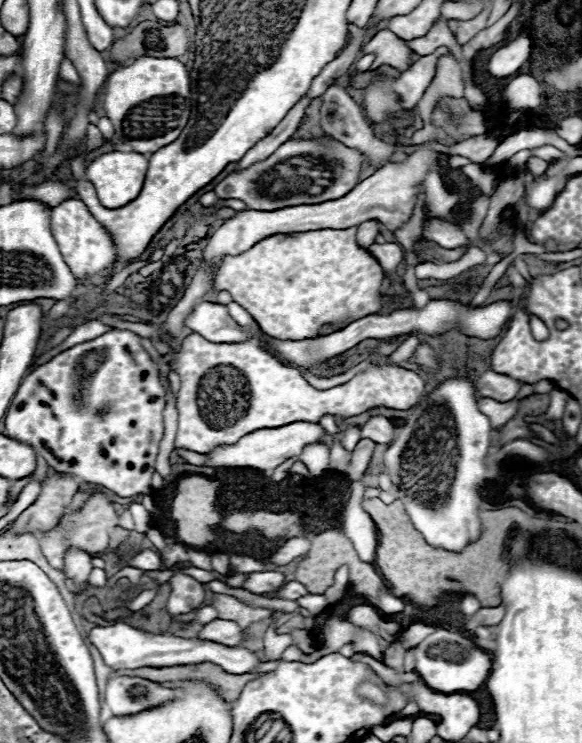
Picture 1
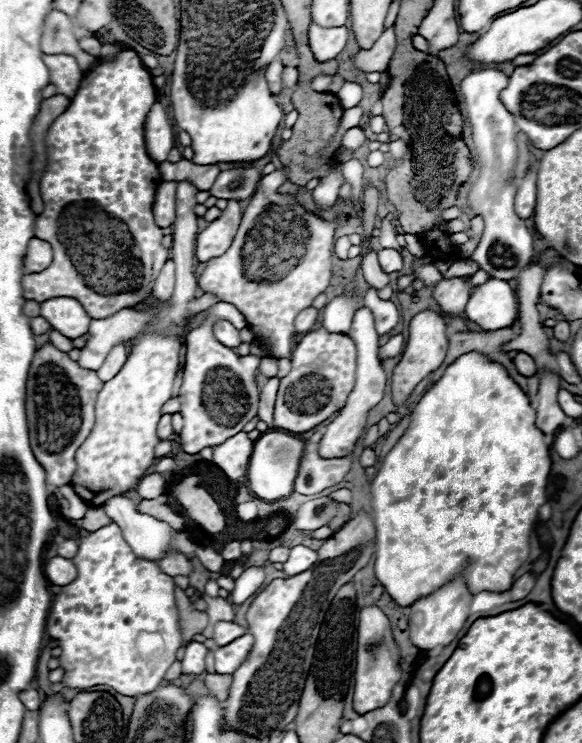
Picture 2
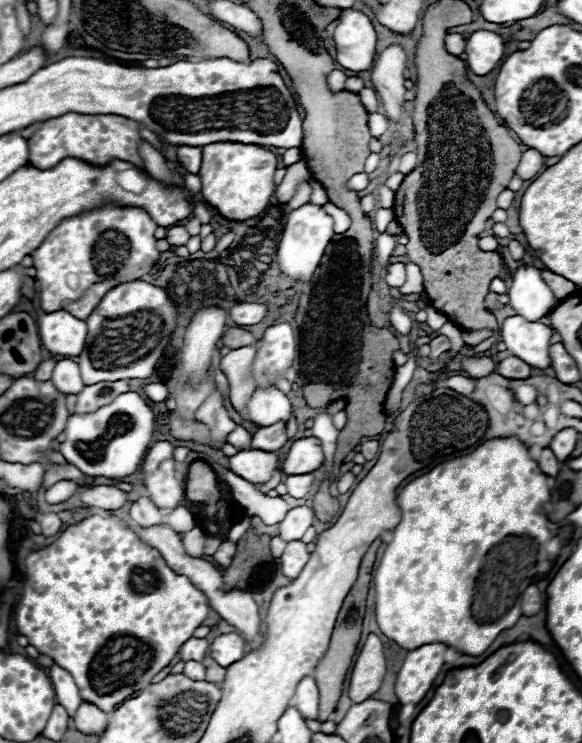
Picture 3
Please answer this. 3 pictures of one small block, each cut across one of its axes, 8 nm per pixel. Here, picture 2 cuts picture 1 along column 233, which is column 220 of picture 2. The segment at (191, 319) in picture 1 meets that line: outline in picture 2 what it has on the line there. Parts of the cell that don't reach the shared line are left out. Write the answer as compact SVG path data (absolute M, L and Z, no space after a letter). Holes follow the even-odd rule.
M216 320L214 326L212 326L212 332L214 332L214 338L218 342L222 342L224 346L238 346L240 344L240 334L238 334L238 328L234 328L228 320Z

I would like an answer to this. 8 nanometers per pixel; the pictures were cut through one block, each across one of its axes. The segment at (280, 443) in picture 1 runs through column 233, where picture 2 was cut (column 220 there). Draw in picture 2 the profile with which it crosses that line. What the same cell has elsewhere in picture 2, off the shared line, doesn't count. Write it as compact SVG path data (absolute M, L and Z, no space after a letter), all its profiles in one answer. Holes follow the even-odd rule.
M240 432L240 434L228 438L226 442L218 444L214 448L214 460L212 462L216 466L220 466L222 472L230 480L238 480L240 476L246 476L252 448L254 448L254 442L248 438L246 432Z

